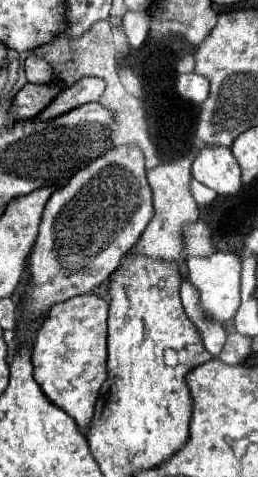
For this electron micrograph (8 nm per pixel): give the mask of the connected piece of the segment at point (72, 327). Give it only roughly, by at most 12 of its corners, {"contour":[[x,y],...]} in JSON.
{"contour":[[95,294],[55,304],[33,378],[89,432],[107,378],[107,310]]}

